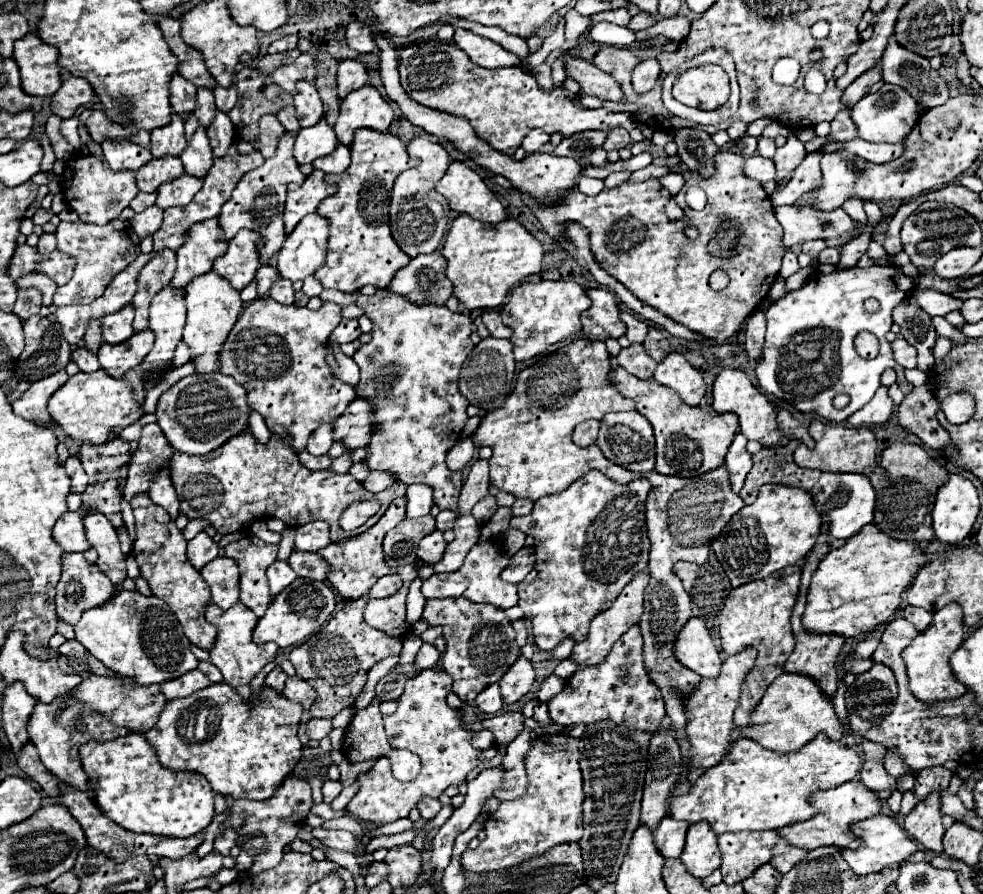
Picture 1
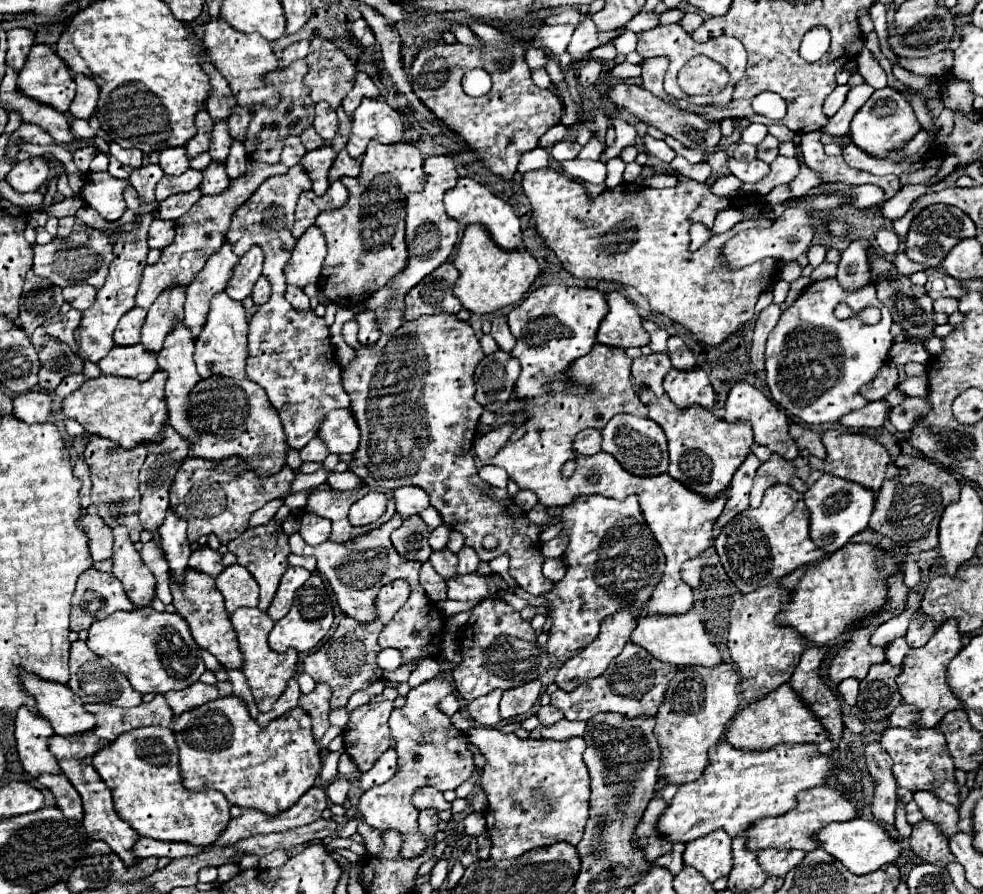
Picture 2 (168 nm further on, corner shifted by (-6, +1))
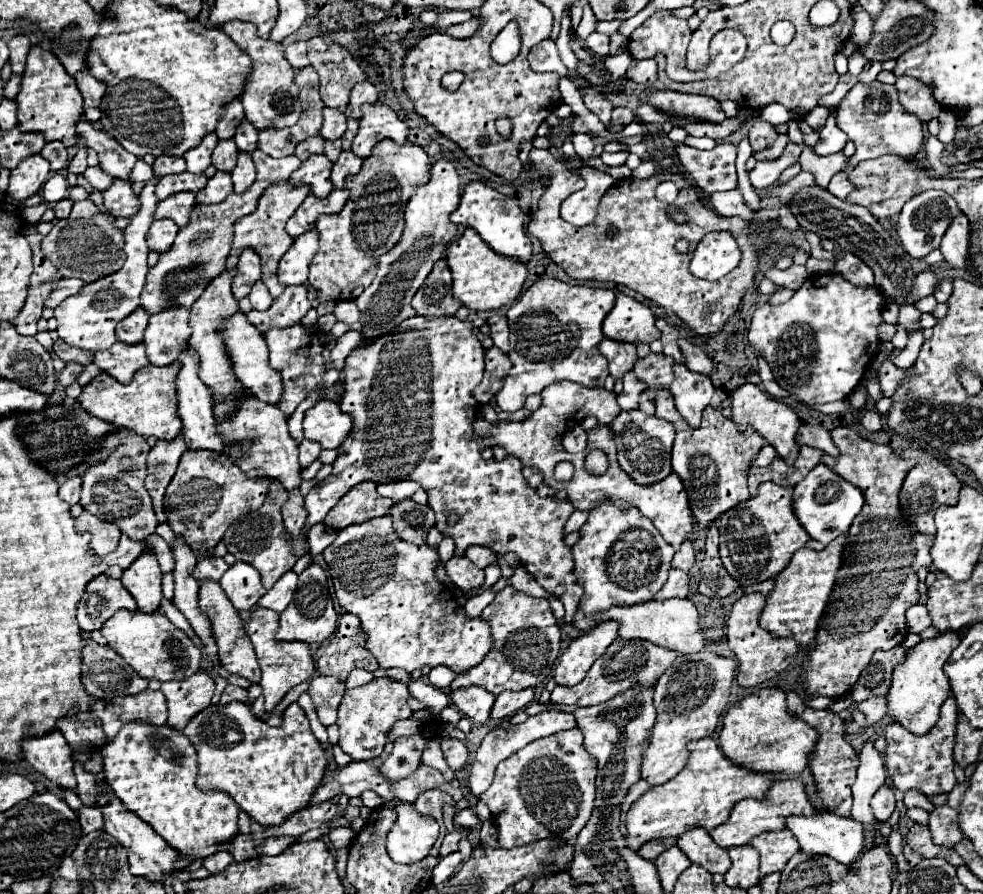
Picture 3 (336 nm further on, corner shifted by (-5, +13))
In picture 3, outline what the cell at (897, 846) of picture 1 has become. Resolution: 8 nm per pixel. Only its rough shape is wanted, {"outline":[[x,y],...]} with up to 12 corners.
{"outline":[[834,813],[790,817],[804,853],[844,865],[864,851],[864,825]]}

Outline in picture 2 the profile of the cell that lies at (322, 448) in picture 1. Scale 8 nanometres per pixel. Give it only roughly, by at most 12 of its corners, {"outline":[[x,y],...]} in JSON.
{"outline":[[321,439],[299,451],[301,461],[321,463],[329,455]]}

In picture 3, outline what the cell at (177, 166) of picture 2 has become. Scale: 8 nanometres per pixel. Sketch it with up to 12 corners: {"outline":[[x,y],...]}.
{"outline":[[158,155],[152,167],[158,177],[186,171],[184,159]]}

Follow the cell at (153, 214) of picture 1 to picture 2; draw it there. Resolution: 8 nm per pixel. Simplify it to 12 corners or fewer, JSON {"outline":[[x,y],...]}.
{"outline":[[155,219],[149,231],[151,249],[175,239],[175,223]]}

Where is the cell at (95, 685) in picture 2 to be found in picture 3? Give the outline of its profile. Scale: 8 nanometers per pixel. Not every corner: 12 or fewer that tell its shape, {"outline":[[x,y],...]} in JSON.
{"outline":[[84,639],[82,685],[92,697],[140,693],[148,681],[108,645]]}

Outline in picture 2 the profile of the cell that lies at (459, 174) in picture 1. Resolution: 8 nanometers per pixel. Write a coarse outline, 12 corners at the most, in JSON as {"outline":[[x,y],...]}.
{"outline":[[475,179],[447,191],[447,215],[483,225],[495,245],[521,249],[513,207]]}

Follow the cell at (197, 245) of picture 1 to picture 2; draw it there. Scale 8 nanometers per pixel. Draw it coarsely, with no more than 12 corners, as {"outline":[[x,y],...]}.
{"outline":[[225,243],[185,289],[183,323],[199,339],[209,301],[225,291],[239,257]]}

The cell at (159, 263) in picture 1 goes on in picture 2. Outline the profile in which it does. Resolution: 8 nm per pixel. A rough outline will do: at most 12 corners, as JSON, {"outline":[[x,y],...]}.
{"outline":[[165,291],[151,305],[141,345],[159,353],[183,321],[185,291]]}

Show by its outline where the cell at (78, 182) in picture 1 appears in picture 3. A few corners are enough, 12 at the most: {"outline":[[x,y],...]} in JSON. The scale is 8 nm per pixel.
{"outline":[[114,179],[102,191],[114,217],[132,217],[140,207],[132,183]]}

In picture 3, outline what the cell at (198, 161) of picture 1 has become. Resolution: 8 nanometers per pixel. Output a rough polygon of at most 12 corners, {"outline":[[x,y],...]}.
{"outline":[[216,171],[198,203],[220,203],[232,191],[230,173]]}

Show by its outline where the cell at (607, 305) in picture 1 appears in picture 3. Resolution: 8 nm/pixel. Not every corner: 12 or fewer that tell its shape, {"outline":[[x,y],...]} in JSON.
{"outline":[[624,293],[602,323],[604,337],[660,339],[654,313]]}

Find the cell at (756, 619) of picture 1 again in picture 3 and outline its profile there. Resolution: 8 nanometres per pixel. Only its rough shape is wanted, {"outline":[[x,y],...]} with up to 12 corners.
{"outline":[[744,593],[726,623],[738,683],[784,671],[798,643],[760,627],[762,593]]}

